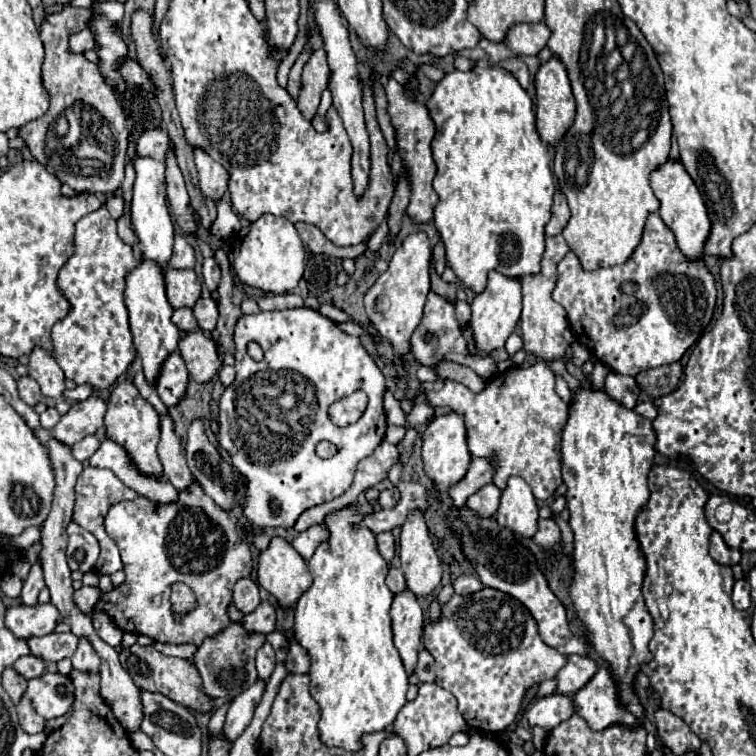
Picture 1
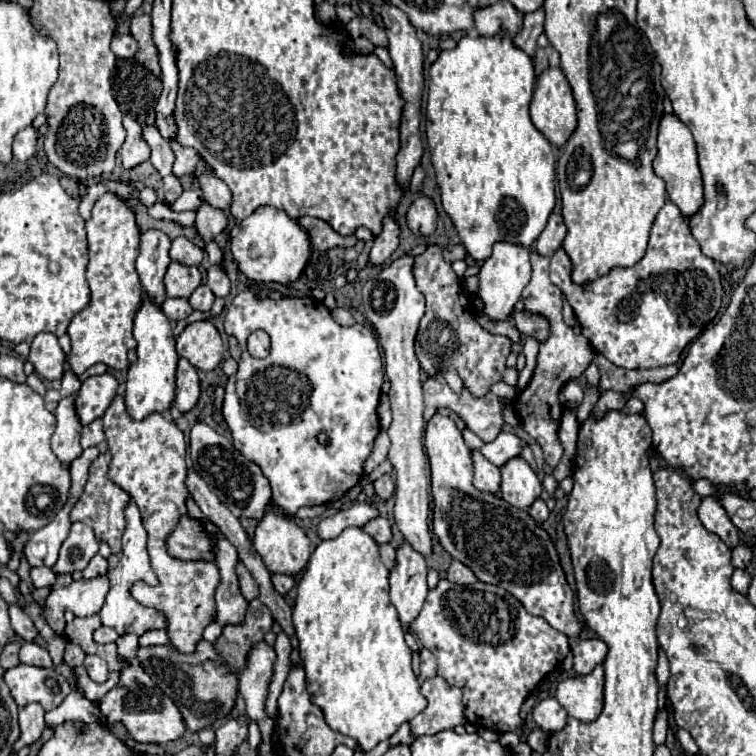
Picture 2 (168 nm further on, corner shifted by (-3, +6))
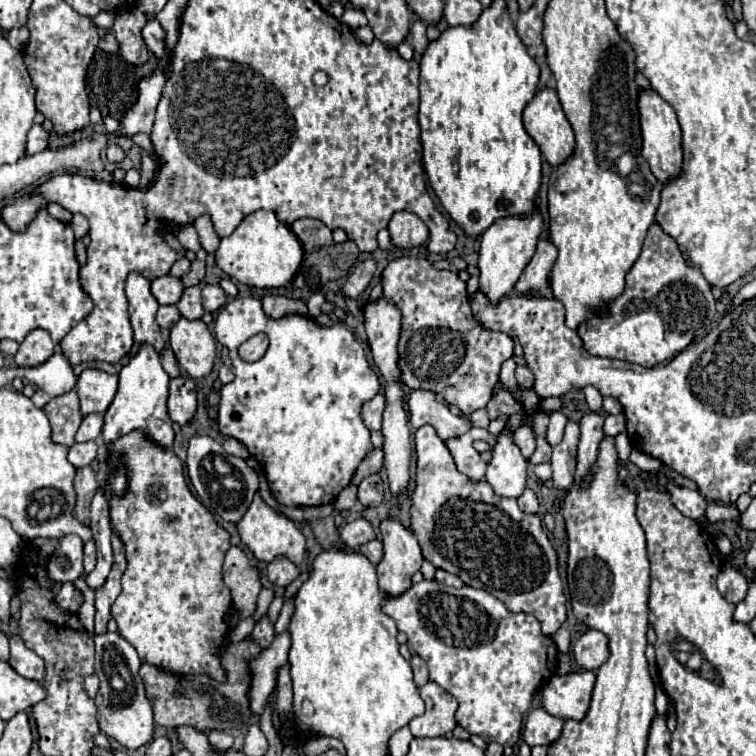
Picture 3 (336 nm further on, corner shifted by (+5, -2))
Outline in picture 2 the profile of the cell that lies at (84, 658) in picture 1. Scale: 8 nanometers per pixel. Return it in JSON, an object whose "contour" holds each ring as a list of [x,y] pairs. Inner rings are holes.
{"contour":[[[86,655],[84,669],[88,671],[90,679],[96,681],[96,683],[104,683],[108,679],[108,665],[106,665],[104,659],[100,659],[96,655]]]}

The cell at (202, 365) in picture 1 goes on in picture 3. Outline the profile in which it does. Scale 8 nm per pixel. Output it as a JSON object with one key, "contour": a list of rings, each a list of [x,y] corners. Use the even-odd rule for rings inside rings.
{"contour":[[[180,317],[180,321],[170,331],[170,347],[180,367],[192,379],[206,377],[212,371],[216,359],[216,343],[202,319],[190,321]]]}

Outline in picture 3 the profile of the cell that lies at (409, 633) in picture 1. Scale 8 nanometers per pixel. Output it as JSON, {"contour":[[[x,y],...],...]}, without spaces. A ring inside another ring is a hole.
{"contour":[[[384,519],[380,523],[384,557],[378,563],[378,583],[384,593],[398,595],[412,585],[412,575],[422,565],[420,545],[414,533],[398,519]]]}

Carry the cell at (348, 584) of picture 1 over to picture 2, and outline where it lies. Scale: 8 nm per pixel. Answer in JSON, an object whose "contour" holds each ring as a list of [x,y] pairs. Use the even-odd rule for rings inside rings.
{"contour":[[[342,531],[332,543],[320,543],[300,579],[294,627],[304,659],[306,683],[312,701],[324,711],[330,729],[354,737],[364,751],[388,739],[404,721],[414,719],[426,709],[420,685],[412,673],[412,651],[404,641],[398,613],[388,599],[390,571],[380,561],[376,541],[366,531]]]}

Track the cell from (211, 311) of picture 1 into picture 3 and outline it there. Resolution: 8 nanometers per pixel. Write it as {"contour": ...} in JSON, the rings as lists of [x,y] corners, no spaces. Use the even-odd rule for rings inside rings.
{"contour":[[[186,287],[180,301],[176,303],[176,307],[178,307],[180,315],[186,319],[200,319],[204,315],[200,287]]]}

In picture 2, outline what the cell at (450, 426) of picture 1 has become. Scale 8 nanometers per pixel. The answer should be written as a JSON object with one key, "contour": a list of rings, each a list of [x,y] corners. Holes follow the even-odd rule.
{"contour":[[[434,415],[426,425],[424,437],[432,469],[432,525],[440,545],[454,559],[470,567],[480,581],[504,587],[530,615],[544,617],[550,627],[576,639],[580,635],[580,623],[574,615],[574,593],[566,583],[550,535],[526,511],[514,509],[500,497],[482,495],[474,489],[472,449],[464,443],[460,429],[450,417]]]}

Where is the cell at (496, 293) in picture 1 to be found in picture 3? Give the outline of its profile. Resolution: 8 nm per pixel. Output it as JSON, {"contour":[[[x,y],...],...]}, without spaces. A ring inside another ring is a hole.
{"contour":[[[538,207],[530,215],[508,215],[498,221],[494,221],[482,235],[482,245],[480,245],[480,259],[478,259],[478,269],[480,269],[480,291],[484,291],[492,303],[498,303],[512,287],[516,285],[522,269],[526,263],[532,259],[536,251],[536,243],[540,239],[540,233],[544,229],[542,215]]]}

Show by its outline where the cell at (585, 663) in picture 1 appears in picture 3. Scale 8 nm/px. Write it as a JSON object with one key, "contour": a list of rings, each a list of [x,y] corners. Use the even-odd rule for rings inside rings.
{"contour":[[[588,629],[572,647],[572,655],[582,669],[596,671],[610,655],[608,637],[602,631]]]}

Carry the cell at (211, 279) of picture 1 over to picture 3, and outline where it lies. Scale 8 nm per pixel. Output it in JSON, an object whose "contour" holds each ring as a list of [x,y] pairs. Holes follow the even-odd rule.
{"contour":[[[204,285],[202,287],[202,299],[204,299],[204,311],[214,313],[226,303],[226,293],[220,285]]]}

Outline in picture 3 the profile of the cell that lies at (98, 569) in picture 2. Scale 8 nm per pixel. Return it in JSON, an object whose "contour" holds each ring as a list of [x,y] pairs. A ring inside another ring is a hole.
{"contour":[[[86,541],[84,543],[84,571],[90,573],[96,565],[96,547],[94,547],[94,541]]]}

